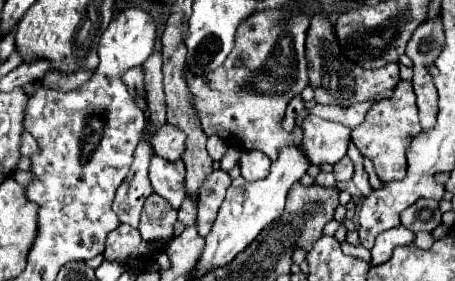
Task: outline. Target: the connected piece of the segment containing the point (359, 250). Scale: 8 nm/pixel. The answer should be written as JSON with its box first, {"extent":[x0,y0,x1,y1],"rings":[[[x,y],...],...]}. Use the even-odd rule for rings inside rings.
{"extent":[341,241,370,265],"rings":[[[345,241],[341,243],[341,249],[344,254],[358,259],[364,259],[364,261],[368,261],[368,265],[370,265],[370,251],[364,249],[363,246],[353,246]]]}

